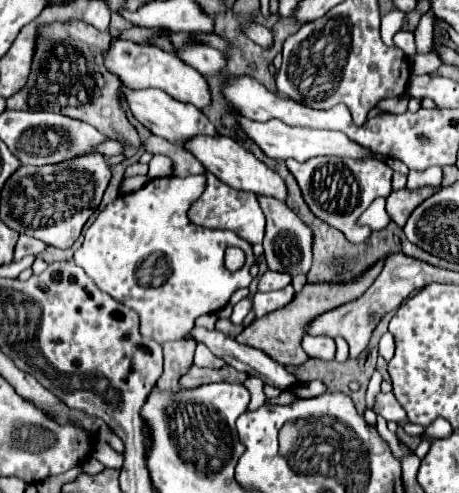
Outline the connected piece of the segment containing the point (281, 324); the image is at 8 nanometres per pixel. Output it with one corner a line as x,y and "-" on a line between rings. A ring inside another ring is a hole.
384,260
374,264
362,278
358,278
354,282
348,282
348,284
306,284
307,278
305,275
300,274
293,277
291,284
295,292
298,293
294,296
294,300
286,308
282,308
278,312
272,312
264,318
254,320
248,328
244,328
240,332
240,336
236,336
236,340
240,344
248,344
252,348
258,348
258,350
266,352
272,360
276,360
282,366
302,366
304,362
308,362
308,354
298,344
304,336
306,324
310,320
314,320
318,314
322,314
330,308
336,308
336,306
342,306
346,302
352,302
352,300
360,298
370,288
370,284
376,280
376,276
380,274
382,264
384,264
-
303,286
304,290
302,290
-
301,290
302,292
300,292

